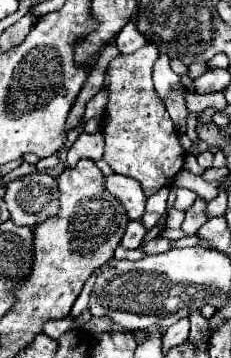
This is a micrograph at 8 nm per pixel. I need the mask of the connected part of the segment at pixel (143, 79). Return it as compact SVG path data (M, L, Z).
M148 43L136 53L118 55L114 61L110 61L108 103L102 125L102 135L106 139L104 161L114 173L140 181L146 197L154 195L164 185L170 185L186 159L186 153L176 137L174 123L170 121L170 115L166 113L166 107L152 85L152 67L156 59L158 49L156 45Z

